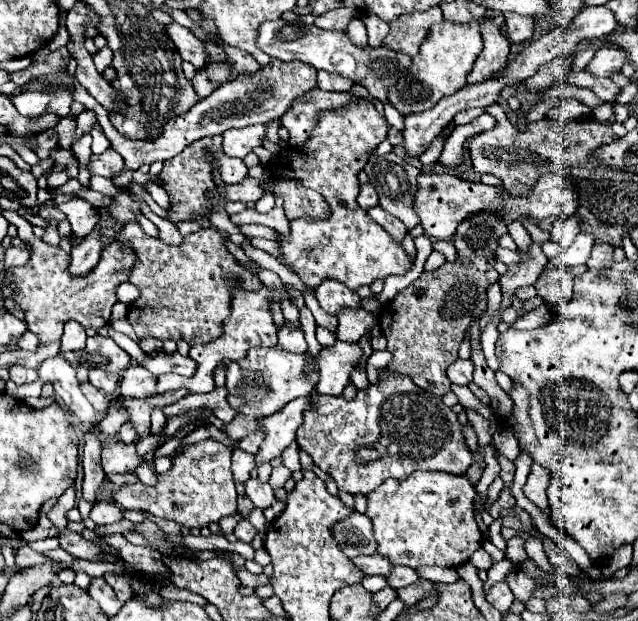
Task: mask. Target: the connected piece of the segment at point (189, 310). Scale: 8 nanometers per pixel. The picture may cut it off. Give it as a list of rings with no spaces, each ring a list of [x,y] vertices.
[[[128,223],[116,235],[115,240],[132,245],[132,249],[136,251],[136,263],[132,265],[130,279],[140,289],[140,297],[134,303],[130,303],[128,321],[138,337],[158,337],[162,341],[174,339],[186,341],[188,345],[212,343],[222,335],[222,325],[232,305],[232,283],[228,283],[228,277],[234,277],[240,283],[240,287],[248,287],[248,291],[256,291],[256,287],[262,287],[258,275],[238,265],[238,261],[226,249],[226,235],[216,227],[204,227],[198,233],[186,235],[182,245],[168,245],[162,239],[148,237],[138,223]]]

